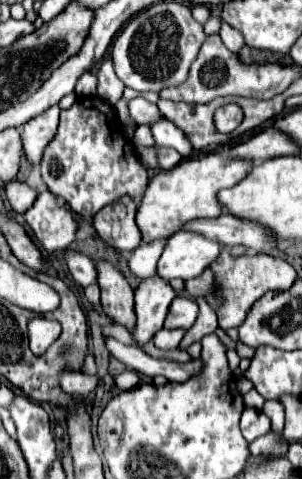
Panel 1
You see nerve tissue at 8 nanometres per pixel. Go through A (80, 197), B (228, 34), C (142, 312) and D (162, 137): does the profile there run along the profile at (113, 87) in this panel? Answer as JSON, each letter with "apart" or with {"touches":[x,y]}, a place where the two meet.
{"A":{"touches":[104,100]},"B":"apart","C":"apart","D":"apart"}

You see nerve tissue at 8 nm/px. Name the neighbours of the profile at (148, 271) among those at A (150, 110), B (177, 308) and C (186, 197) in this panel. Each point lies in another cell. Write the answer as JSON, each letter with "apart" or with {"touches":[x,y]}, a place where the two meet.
{"A":"apart","B":"apart","C":{"touches":[154,241]}}

